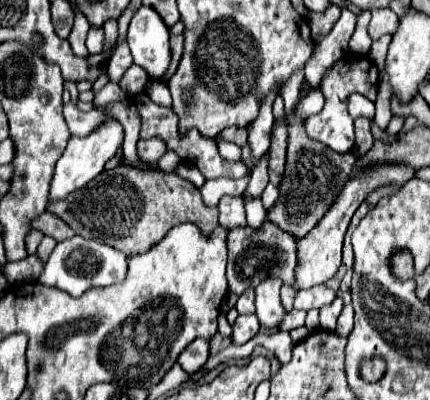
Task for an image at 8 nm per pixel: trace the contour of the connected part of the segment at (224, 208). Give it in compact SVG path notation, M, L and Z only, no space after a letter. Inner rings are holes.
M225 196L225 198L219 202L219 212L221 212L221 214L219 214L219 224L221 224L225 230L247 226L247 222L245 222L245 208L243 208L243 200L241 200L241 198Z

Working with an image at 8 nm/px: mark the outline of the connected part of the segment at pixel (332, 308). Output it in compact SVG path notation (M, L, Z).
M337 296L329 306L323 306L319 310L319 320L321 320L321 328L323 330L329 330L329 332L335 330L335 324L337 324L337 318L341 314L341 308L343 308L343 300Z

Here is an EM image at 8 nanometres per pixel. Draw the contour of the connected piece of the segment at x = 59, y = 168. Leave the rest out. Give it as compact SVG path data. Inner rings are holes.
M117 120L103 122L85 138L71 138L63 156L57 160L57 166L55 166L55 174L51 180L51 200L63 200L71 192L91 182L97 174L101 174L103 166L117 154L121 144L123 144L123 126Z

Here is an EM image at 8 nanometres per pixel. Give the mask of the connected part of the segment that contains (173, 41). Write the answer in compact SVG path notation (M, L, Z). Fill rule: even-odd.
M179 34L179 36L170 37L170 48L172 52L172 58L169 68L165 73L166 80L169 80L176 72L179 66L179 60L181 60L181 56L183 56L183 36L181 36L181 34Z

